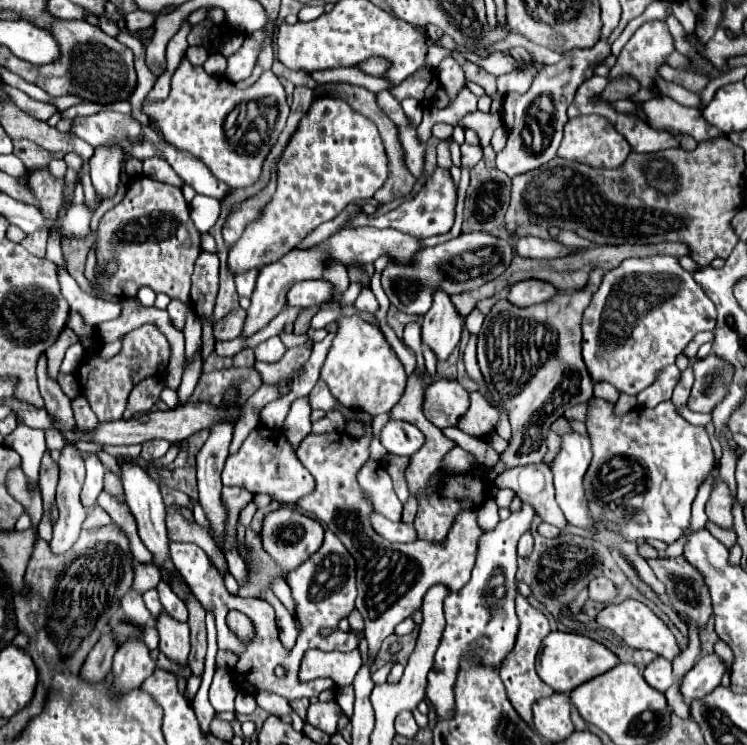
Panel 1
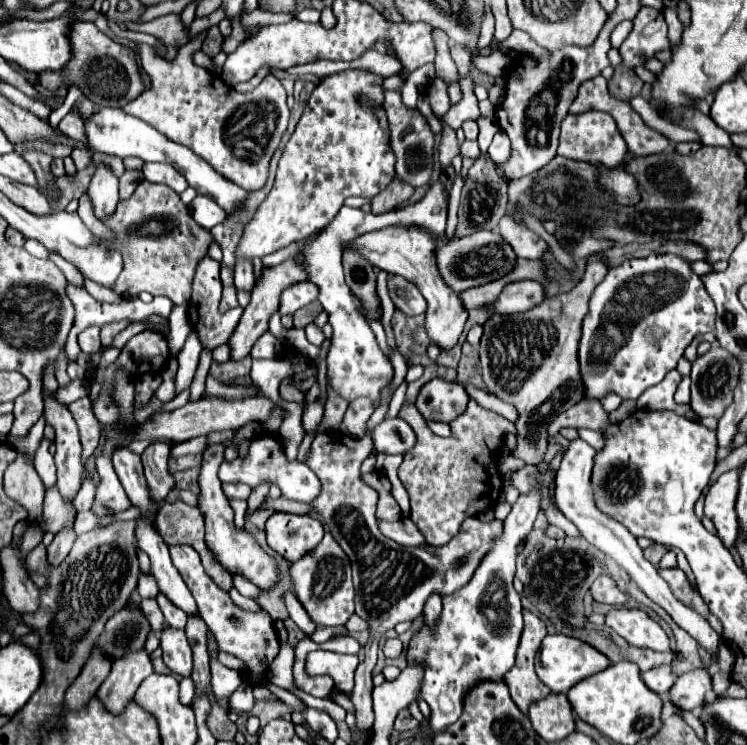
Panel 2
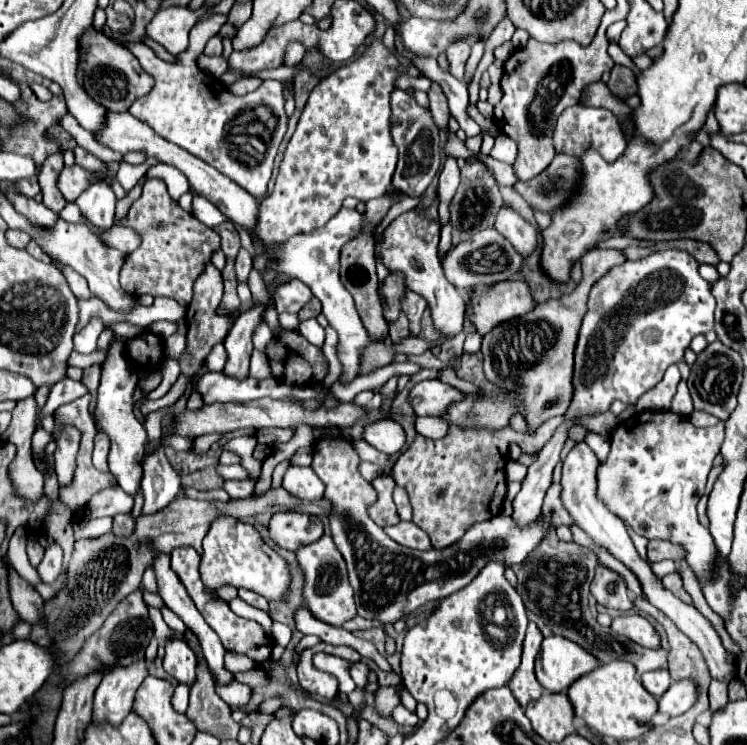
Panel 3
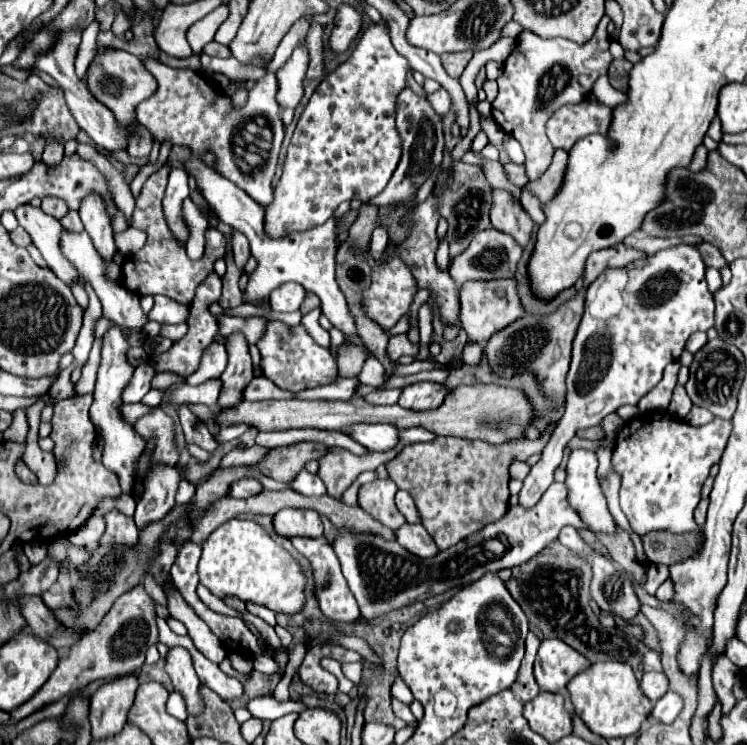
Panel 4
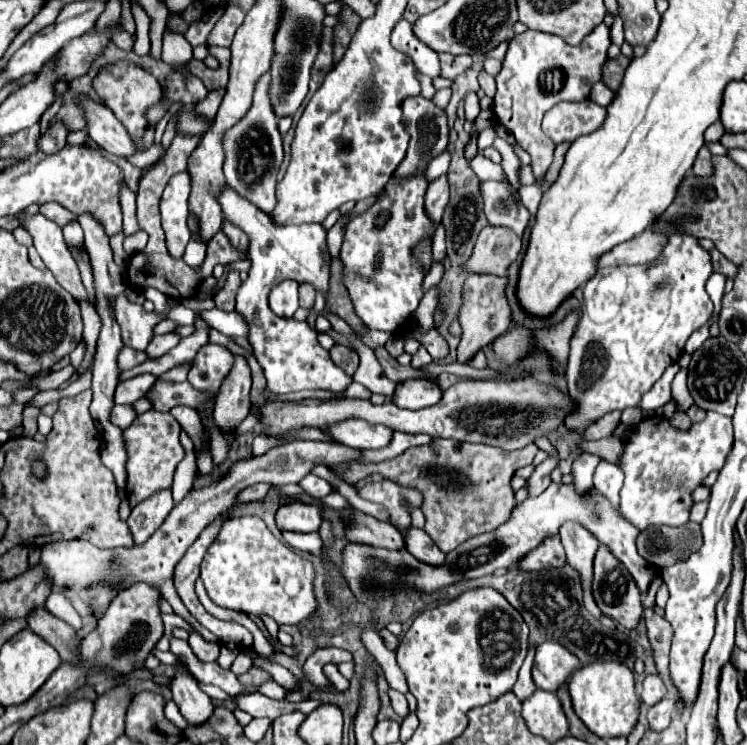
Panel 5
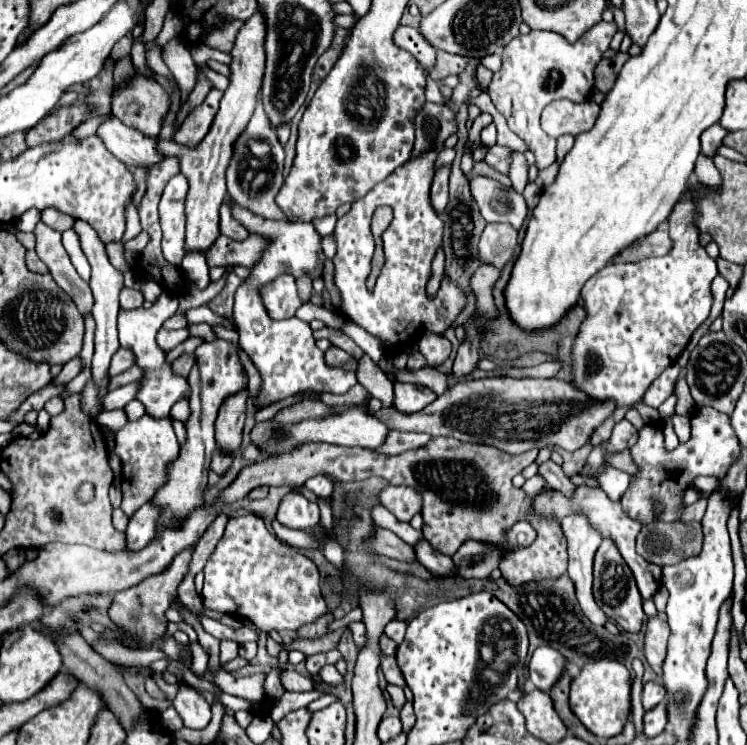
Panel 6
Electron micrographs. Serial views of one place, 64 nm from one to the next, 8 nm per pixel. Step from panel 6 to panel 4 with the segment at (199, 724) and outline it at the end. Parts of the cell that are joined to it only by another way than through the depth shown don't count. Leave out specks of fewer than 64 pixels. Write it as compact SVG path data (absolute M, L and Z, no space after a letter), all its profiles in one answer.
M170 648L166 656L166 672L172 678L174 692L182 694L188 714L200 716L204 712L204 700L200 696L200 680L194 672L192 658L184 648Z

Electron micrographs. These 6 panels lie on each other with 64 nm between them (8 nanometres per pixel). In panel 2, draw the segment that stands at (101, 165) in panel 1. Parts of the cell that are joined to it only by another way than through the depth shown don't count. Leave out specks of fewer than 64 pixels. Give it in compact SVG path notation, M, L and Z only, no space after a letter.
M98 166L98 172L94 174L90 186L88 186L88 198L94 208L94 216L98 220L106 220L114 214L118 204L118 178L112 174L108 166Z

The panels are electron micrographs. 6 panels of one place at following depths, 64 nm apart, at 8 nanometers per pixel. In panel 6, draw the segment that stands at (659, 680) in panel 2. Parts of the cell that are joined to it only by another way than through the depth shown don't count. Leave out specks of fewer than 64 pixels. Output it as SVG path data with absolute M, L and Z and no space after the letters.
M646 682L644 684L644 692L642 692L642 706L644 710L652 710L656 704L660 704L664 700L666 692L664 686L658 682Z

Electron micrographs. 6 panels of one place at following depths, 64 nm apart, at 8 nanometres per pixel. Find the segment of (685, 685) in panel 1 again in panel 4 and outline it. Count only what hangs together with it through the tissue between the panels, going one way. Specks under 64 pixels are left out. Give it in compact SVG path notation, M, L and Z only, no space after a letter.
M668 692L654 704L650 718L656 718L662 724L670 724L680 714L680 710L682 710L682 698L674 692Z

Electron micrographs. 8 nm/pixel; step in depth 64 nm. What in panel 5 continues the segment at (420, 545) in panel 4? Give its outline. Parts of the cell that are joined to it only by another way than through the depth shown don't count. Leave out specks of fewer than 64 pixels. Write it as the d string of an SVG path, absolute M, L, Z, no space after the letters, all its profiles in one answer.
M408 528L406 534L406 550L418 558L424 564L432 564L432 566L442 566L446 562L446 554L440 552L436 548L436 544L432 544L432 538L418 528Z

